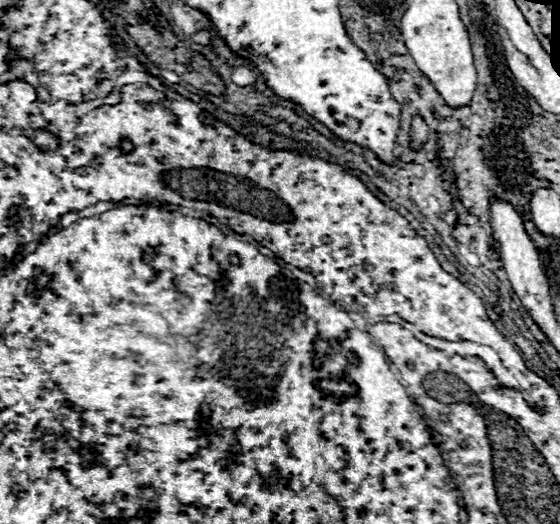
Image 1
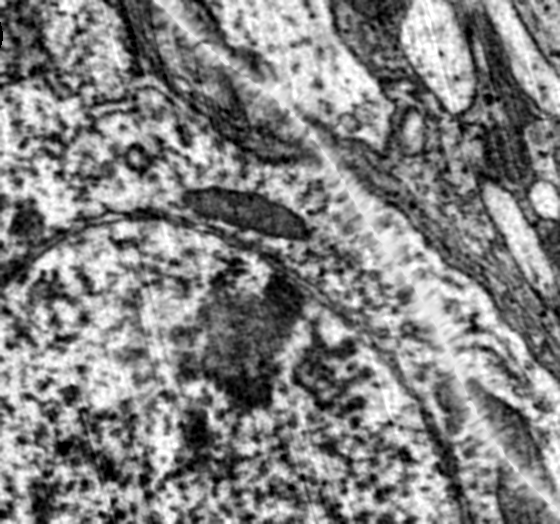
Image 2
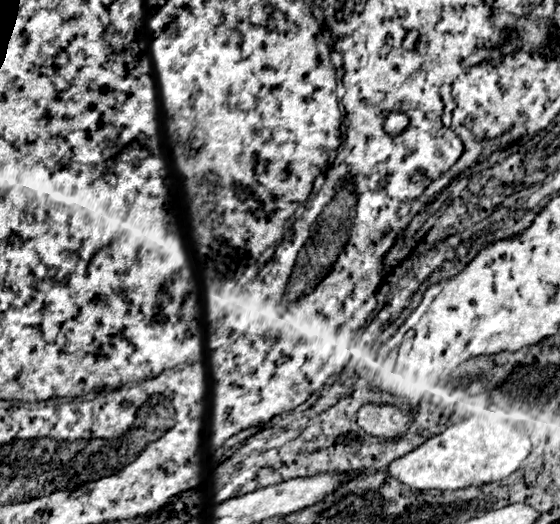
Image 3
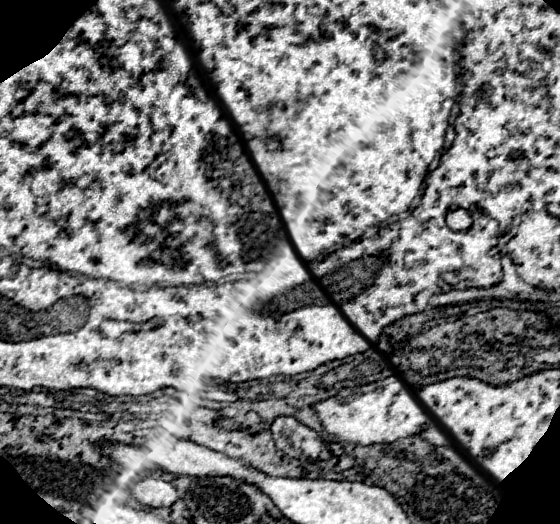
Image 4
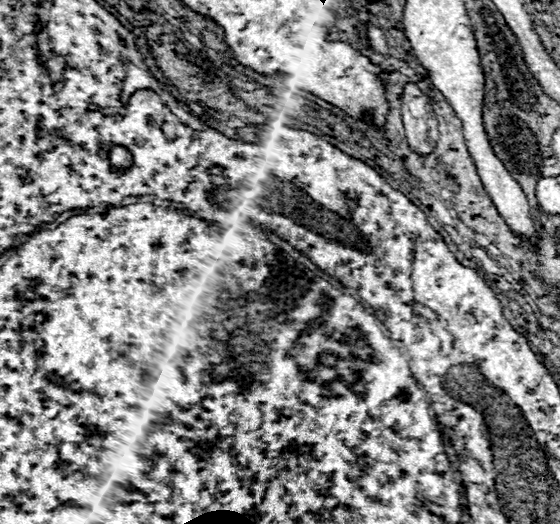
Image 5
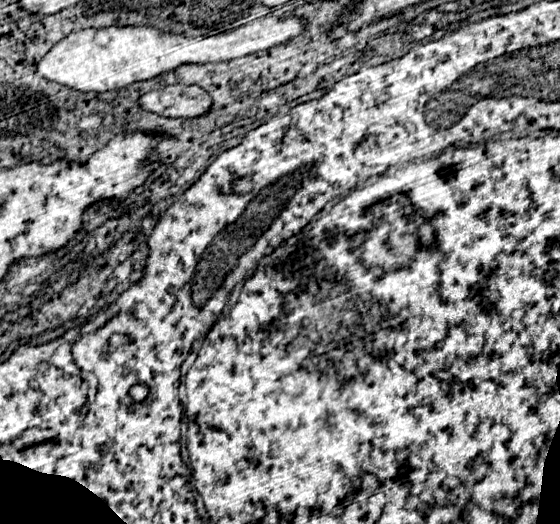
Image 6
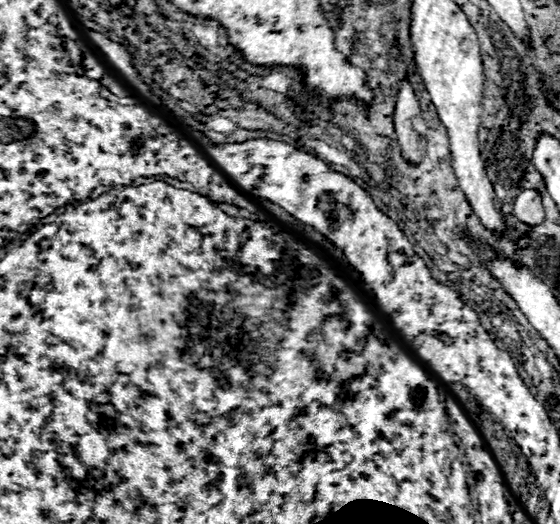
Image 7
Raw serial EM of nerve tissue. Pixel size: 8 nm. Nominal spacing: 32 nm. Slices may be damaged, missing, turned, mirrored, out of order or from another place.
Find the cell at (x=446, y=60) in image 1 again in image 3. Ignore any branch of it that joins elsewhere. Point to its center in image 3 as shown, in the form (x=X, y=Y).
(x=479, y=451)

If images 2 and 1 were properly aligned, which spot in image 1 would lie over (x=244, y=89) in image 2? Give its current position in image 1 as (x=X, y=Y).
(x=237, y=79)

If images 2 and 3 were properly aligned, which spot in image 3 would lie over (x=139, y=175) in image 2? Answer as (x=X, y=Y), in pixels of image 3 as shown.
(x=381, y=123)

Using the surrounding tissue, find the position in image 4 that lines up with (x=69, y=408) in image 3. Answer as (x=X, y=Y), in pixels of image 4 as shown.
(x=12, y=260)

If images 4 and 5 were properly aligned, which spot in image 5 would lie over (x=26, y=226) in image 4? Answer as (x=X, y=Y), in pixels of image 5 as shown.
(x=419, y=470)

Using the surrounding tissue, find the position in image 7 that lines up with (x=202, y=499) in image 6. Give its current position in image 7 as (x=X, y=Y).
(x=53, y=221)

